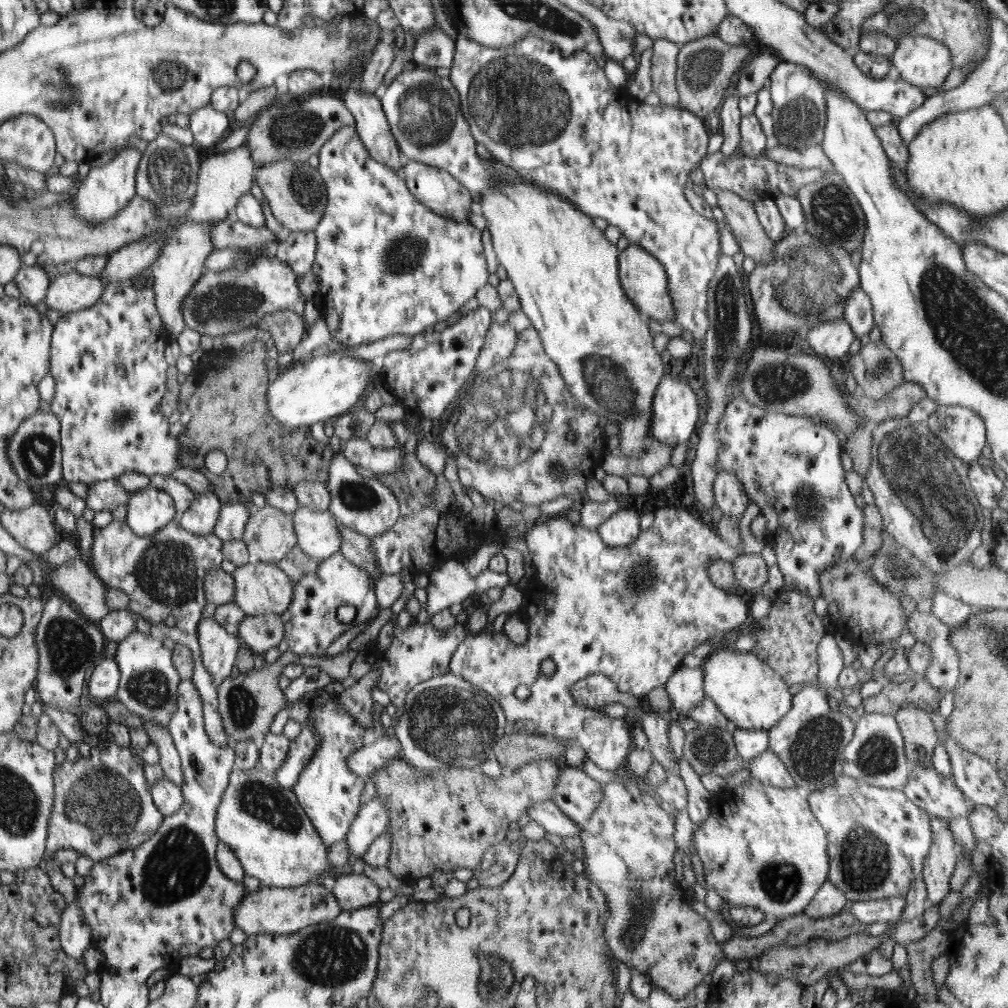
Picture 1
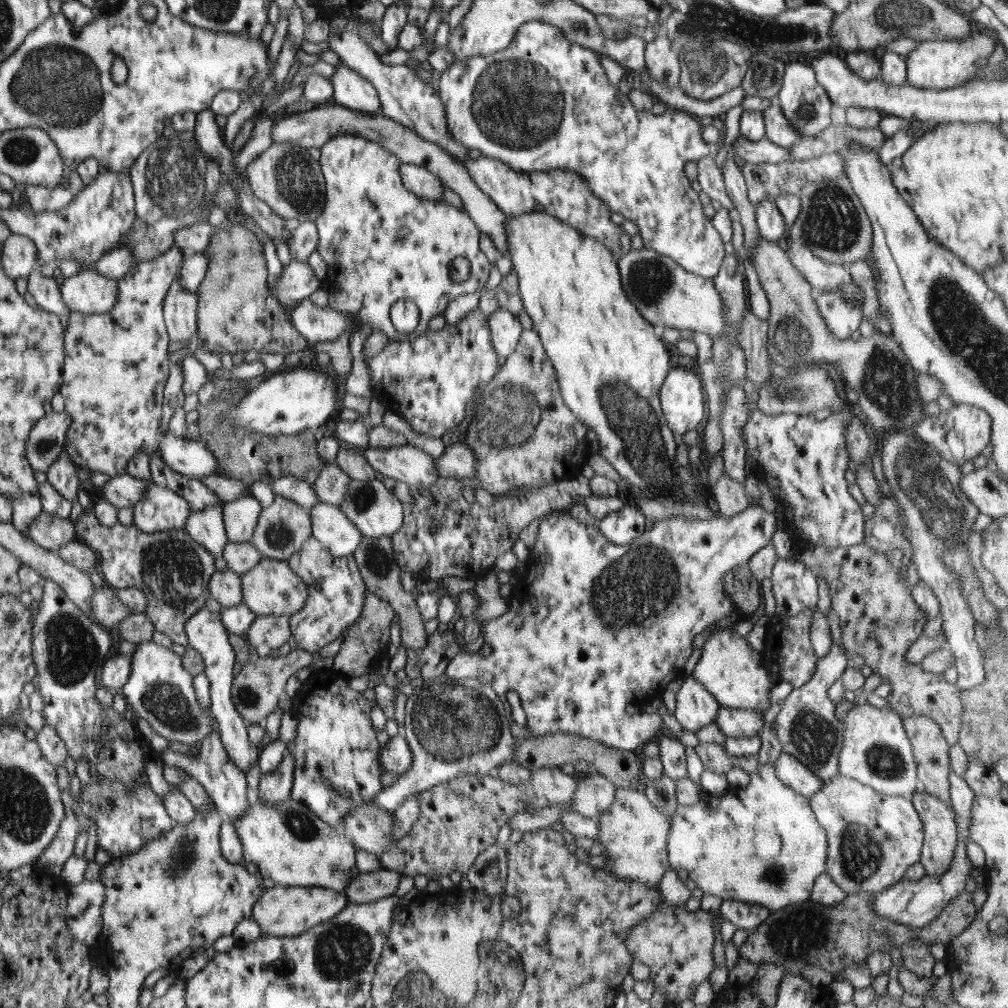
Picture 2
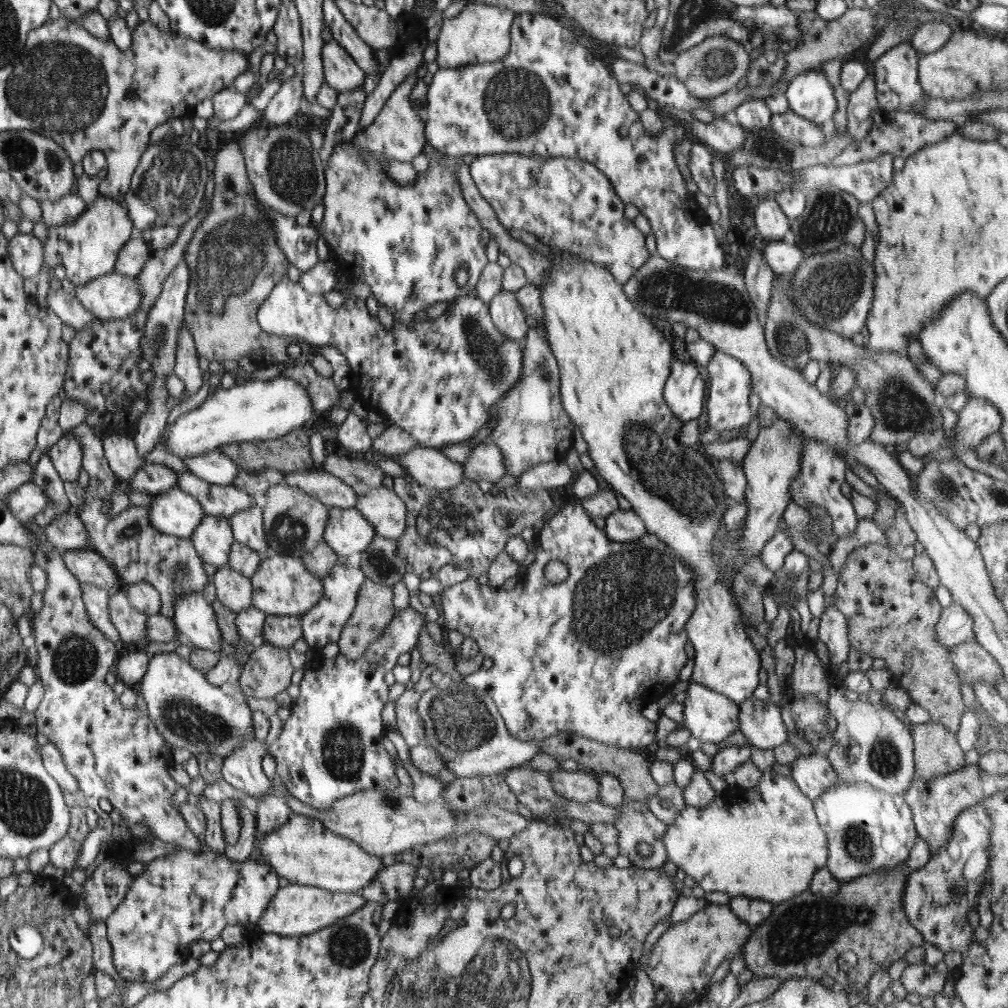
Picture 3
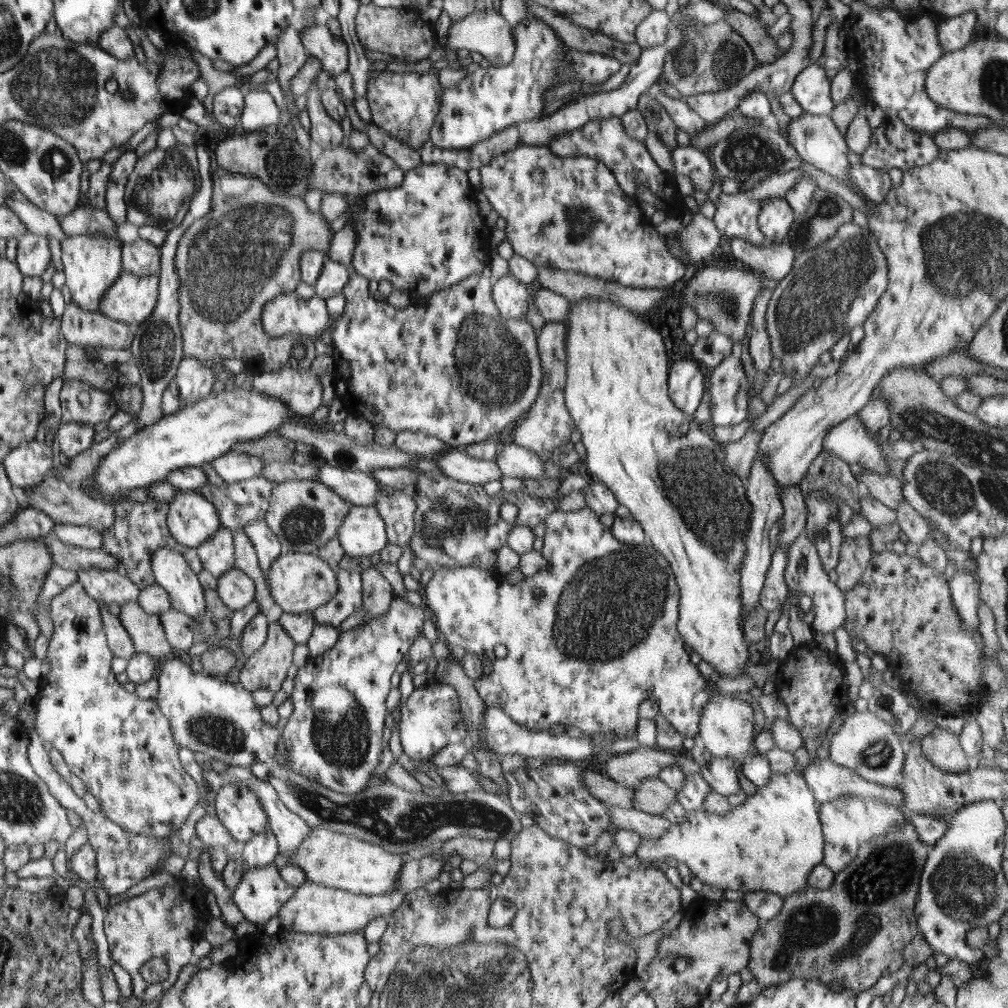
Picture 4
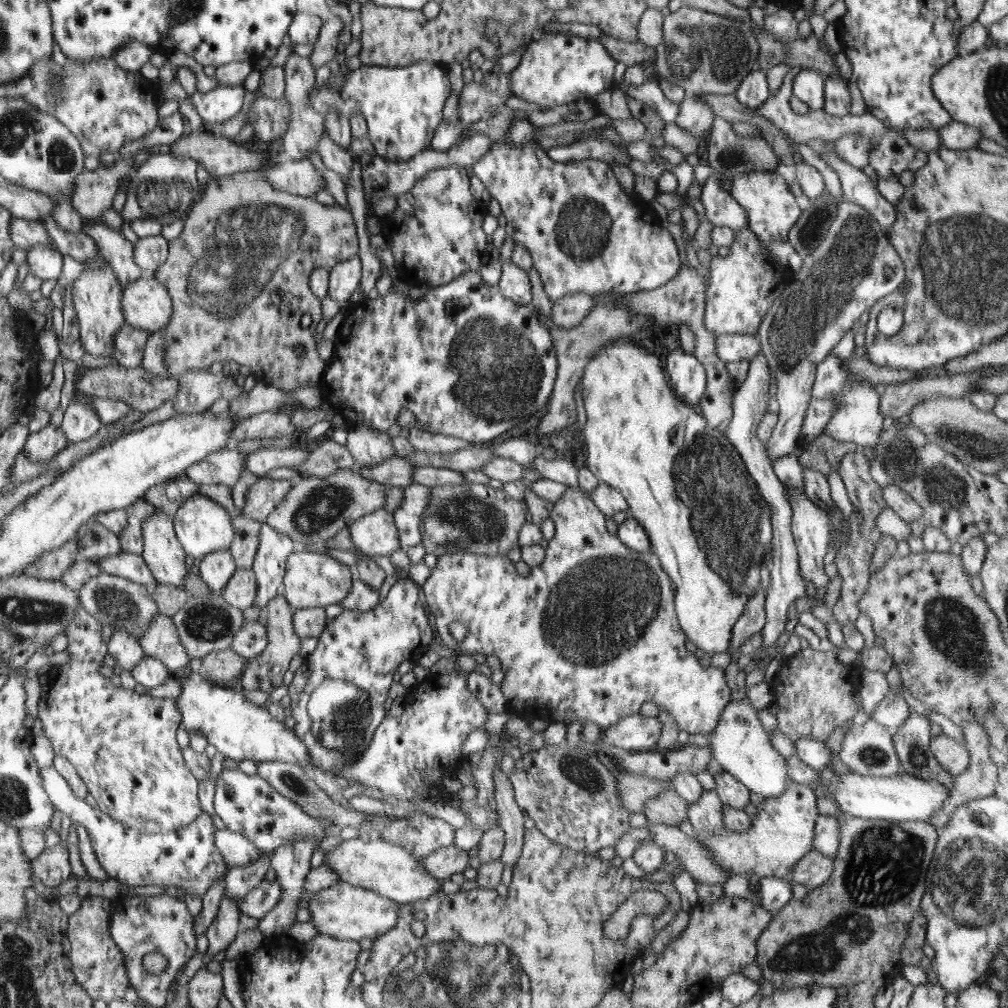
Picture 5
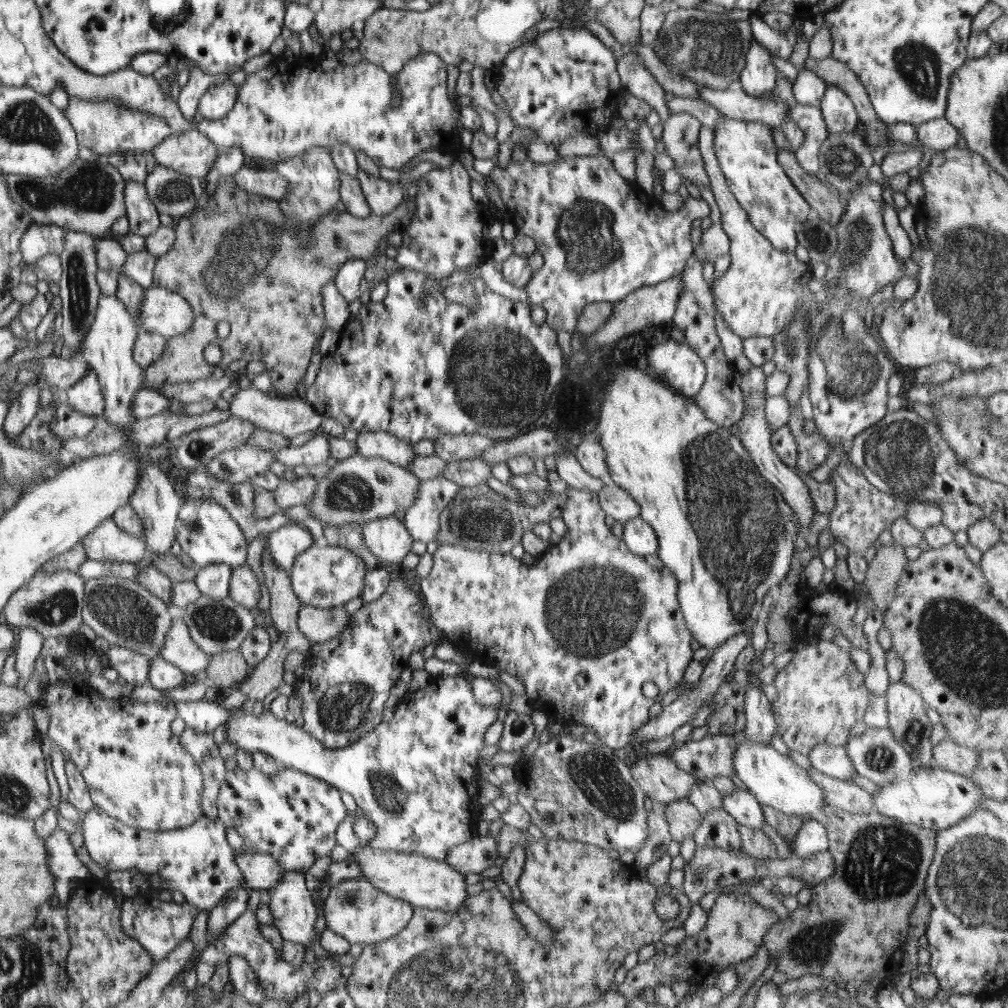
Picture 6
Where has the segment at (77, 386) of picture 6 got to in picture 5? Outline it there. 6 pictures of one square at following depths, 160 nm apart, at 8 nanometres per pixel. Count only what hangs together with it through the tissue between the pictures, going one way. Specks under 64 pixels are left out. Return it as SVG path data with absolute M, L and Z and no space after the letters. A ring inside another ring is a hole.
M77 393L66 412L63 413L61 428L67 436L68 444L82 442L90 438L96 434L100 426L103 426L100 417L88 402L87 395Z

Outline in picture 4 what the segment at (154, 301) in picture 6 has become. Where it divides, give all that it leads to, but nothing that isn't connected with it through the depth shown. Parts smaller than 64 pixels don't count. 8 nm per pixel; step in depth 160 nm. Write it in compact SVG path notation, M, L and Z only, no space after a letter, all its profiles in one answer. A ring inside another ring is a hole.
M123 271L102 297L99 312L122 323L140 325L152 316L158 303L158 275L138 277Z

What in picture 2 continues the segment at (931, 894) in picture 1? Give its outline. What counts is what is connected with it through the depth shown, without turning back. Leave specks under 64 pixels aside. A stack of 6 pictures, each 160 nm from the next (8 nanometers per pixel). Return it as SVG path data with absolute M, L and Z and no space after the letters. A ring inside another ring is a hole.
M920 788L915 791L910 797L922 827L924 827L924 843L921 850L921 863L924 865L926 874L939 877L945 873L952 862L954 856L955 846L957 844L957 825L955 822L955 812L950 806L946 806L938 796L930 795L925 790Z

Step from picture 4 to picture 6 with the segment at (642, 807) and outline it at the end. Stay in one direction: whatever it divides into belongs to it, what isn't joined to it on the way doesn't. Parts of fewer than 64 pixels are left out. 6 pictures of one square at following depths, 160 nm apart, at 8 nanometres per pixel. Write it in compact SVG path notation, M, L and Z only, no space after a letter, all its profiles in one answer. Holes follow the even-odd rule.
M681 799L665 804L664 816L669 826L669 834L676 843L694 835L702 823L703 814L690 804L688 799Z

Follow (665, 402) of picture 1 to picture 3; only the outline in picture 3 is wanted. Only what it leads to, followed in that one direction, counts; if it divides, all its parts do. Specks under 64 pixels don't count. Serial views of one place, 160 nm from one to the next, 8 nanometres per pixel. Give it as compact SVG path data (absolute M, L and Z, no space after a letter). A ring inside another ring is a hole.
M672 361L670 372L663 390L666 406L670 408L674 418L678 418L681 423L688 423L690 420L699 419L702 408L704 408L704 388L706 388L703 370L692 362Z

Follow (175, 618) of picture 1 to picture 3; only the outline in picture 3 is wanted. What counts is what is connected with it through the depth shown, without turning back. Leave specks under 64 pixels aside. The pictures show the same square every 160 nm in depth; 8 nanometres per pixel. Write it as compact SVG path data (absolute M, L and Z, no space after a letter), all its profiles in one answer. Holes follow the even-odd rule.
M86 424L74 428L73 433L83 444L84 470L89 476L89 485L85 494L85 501L80 507L79 516L89 534L88 548L104 557L110 565L115 567L124 585L149 582L160 593L162 599L161 612L164 616L175 614L175 602L190 591L202 592L210 577L204 571L204 561L196 553L191 539L172 536L160 532L149 517L149 505L128 506L120 515L113 519L112 515L101 513L102 501L111 500L116 476L109 469L108 461L103 453L103 442ZM238 800L238 812L242 818L242 828L240 828L240 837L236 844L228 845L225 848L225 856L236 862L244 862L254 855L256 846L256 835L258 834L256 825L256 816L252 816L248 808L244 807Z

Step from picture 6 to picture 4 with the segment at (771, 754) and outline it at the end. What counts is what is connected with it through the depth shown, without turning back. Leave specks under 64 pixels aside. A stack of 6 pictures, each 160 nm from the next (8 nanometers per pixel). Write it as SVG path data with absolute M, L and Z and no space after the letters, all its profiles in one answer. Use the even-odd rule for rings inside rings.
M733 695L713 696L701 712L697 740L703 743L706 750L712 753L712 758L732 759L748 781L756 787L768 784L772 771L768 758L756 752L754 746L754 711L747 701L737 699Z

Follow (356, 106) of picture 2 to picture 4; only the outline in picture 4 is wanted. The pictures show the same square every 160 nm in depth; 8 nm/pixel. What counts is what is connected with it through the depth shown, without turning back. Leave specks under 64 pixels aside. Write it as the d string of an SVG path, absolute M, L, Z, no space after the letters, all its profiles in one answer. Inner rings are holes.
M314 23L304 27L299 35L308 54L321 60L322 71L330 76L331 81L348 71L348 47L342 37L335 37L326 25Z

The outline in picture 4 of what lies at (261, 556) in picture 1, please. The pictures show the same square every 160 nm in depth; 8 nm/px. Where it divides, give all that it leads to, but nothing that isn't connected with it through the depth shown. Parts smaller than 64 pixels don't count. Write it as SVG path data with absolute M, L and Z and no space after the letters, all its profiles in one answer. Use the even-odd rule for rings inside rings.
M288 480L273 488L264 519L282 542L283 553L307 553L337 536L338 527L352 507L352 503L318 480Z

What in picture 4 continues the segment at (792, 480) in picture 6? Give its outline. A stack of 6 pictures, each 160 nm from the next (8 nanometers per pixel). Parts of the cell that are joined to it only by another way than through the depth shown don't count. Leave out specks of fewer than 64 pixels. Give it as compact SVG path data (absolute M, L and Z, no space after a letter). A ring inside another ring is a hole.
M804 530L797 536L797 539L789 546L788 564L785 570L785 579L790 589L804 592L813 600L815 619L811 624L812 630L820 632L832 632L835 628L840 628L845 624L847 616L845 611L845 592L842 592L837 583L832 583L828 579L828 573L824 570L820 556L817 556L814 541L807 537Z

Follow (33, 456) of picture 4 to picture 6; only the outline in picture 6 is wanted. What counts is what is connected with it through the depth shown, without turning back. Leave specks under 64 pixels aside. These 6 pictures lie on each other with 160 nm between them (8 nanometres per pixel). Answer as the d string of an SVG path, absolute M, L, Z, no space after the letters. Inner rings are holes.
M62 403L54 413L52 417L52 423L50 423L50 429L53 433L60 437L61 440L68 440L71 438L84 438L90 434L90 431L94 429L94 425L98 423L98 420L74 410L70 404Z

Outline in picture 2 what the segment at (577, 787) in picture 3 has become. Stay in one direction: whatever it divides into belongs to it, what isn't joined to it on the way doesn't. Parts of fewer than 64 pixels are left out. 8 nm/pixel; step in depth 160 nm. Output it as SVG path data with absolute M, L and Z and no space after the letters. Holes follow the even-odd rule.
M543 767L532 771L530 781L522 785L512 785L501 780L495 773L491 775L480 772L462 772L462 775L447 781L446 783L432 787L418 794L419 816L418 821L412 826L411 832L405 840L399 844L392 844L379 860L382 868L395 870L402 876L418 876L424 874L430 879L439 876L448 876L452 872L464 873L474 864L475 858L486 850L490 844L495 844L498 832L510 819L526 811L528 804L533 808L546 808L558 806L564 802L572 801L573 793L576 793L576 779L574 776L564 774L556 767Z

